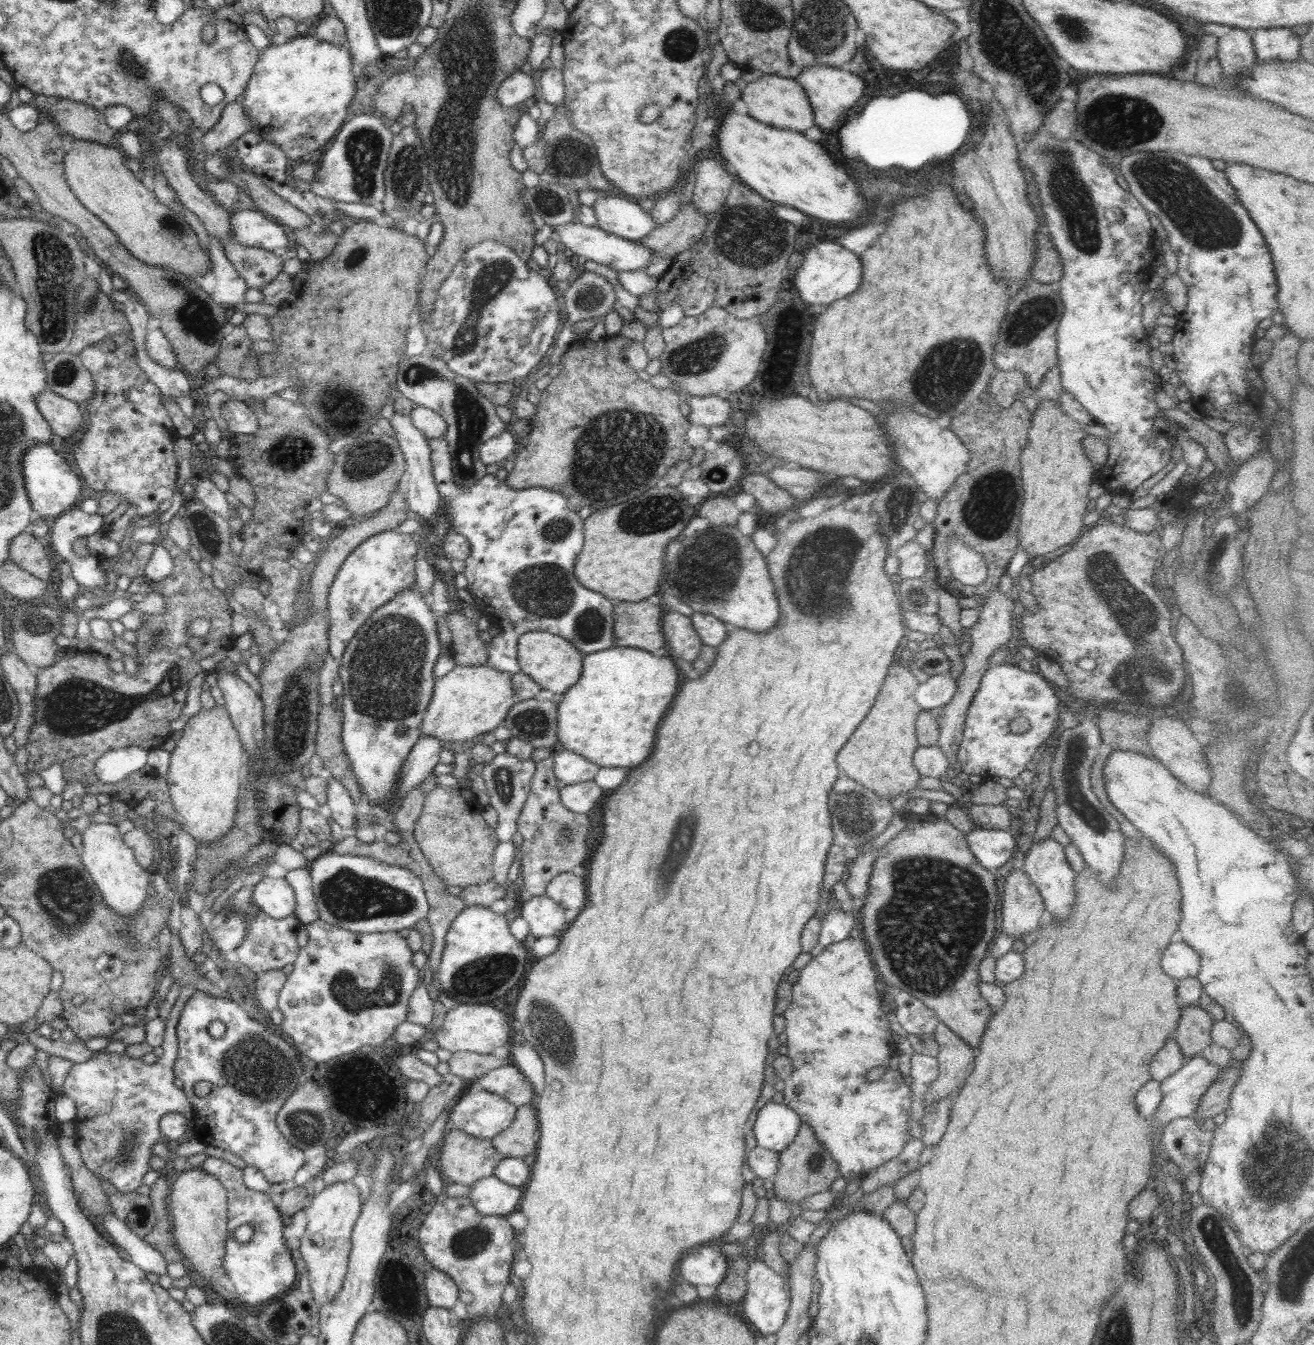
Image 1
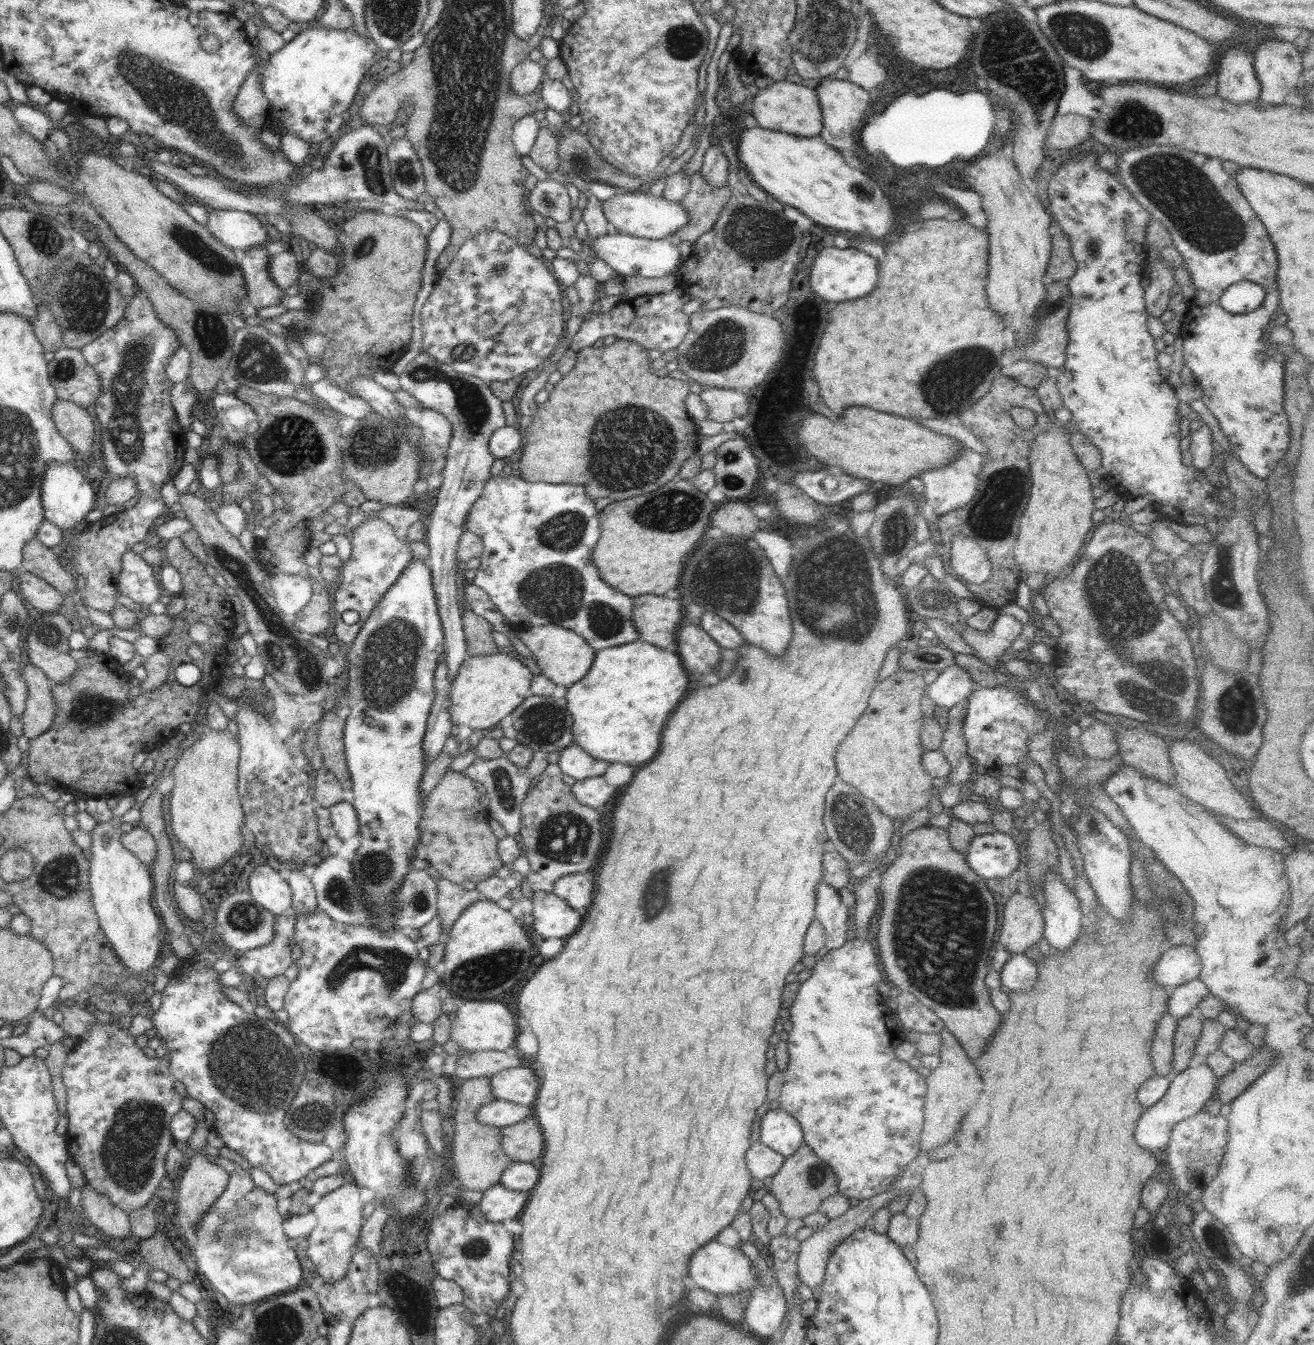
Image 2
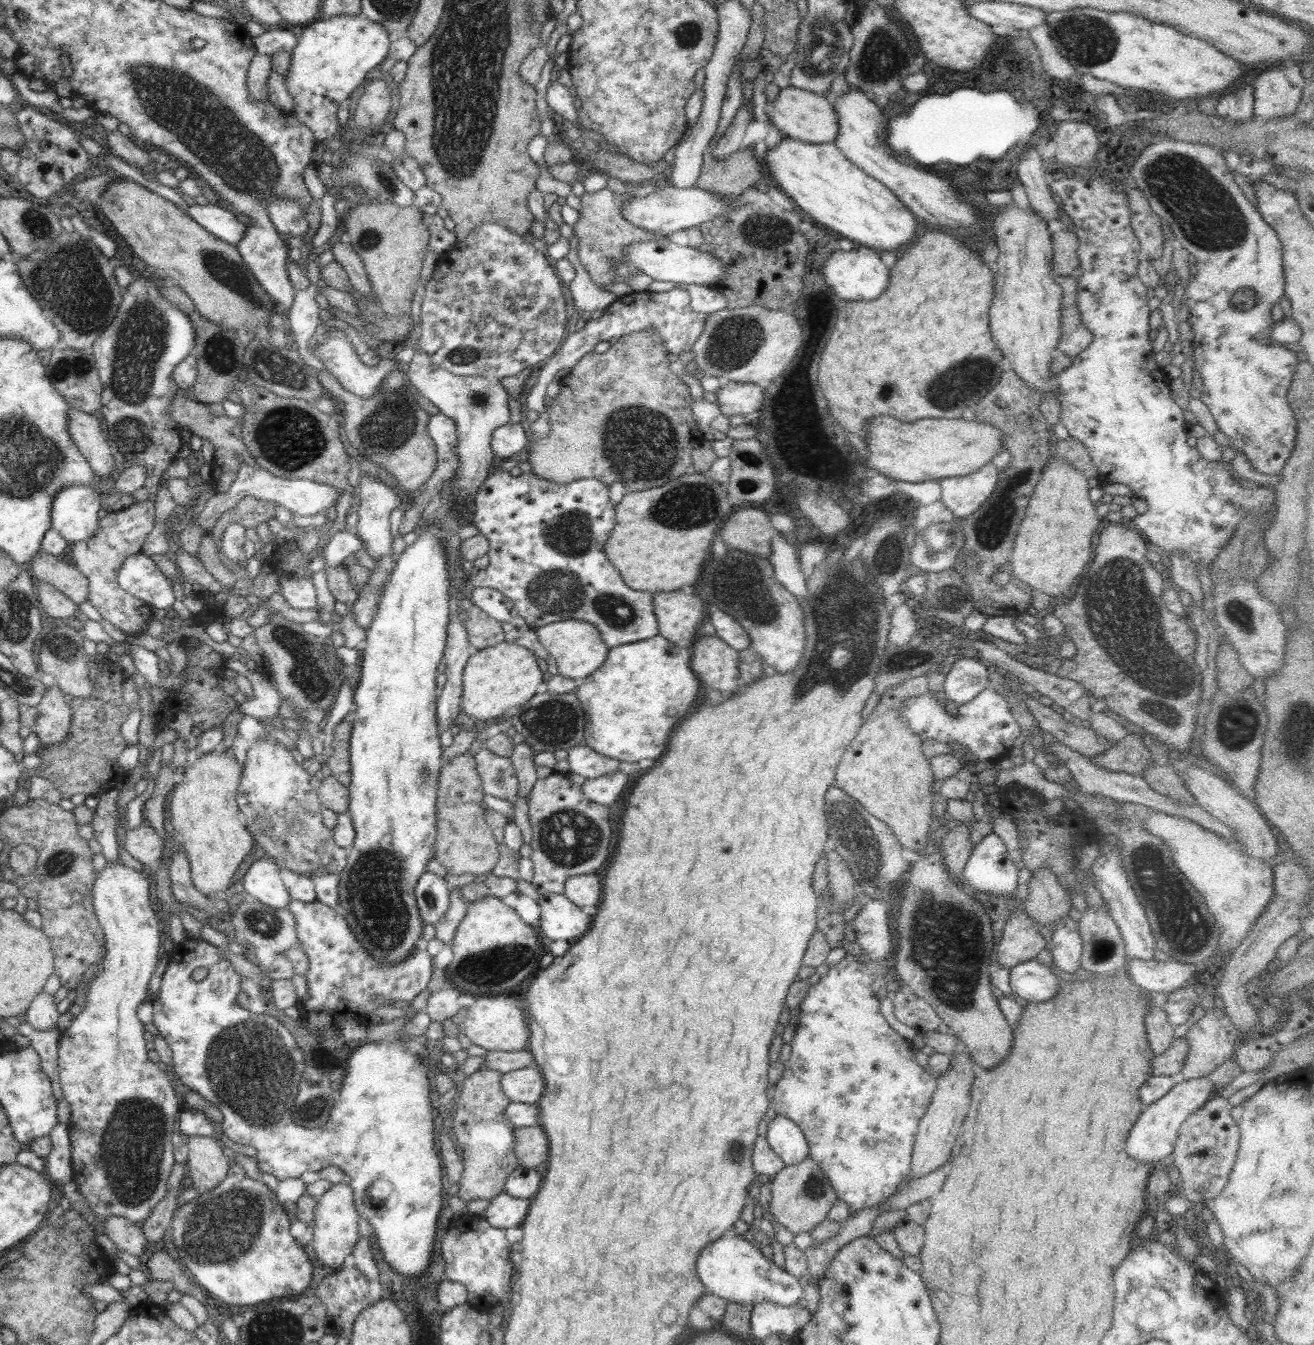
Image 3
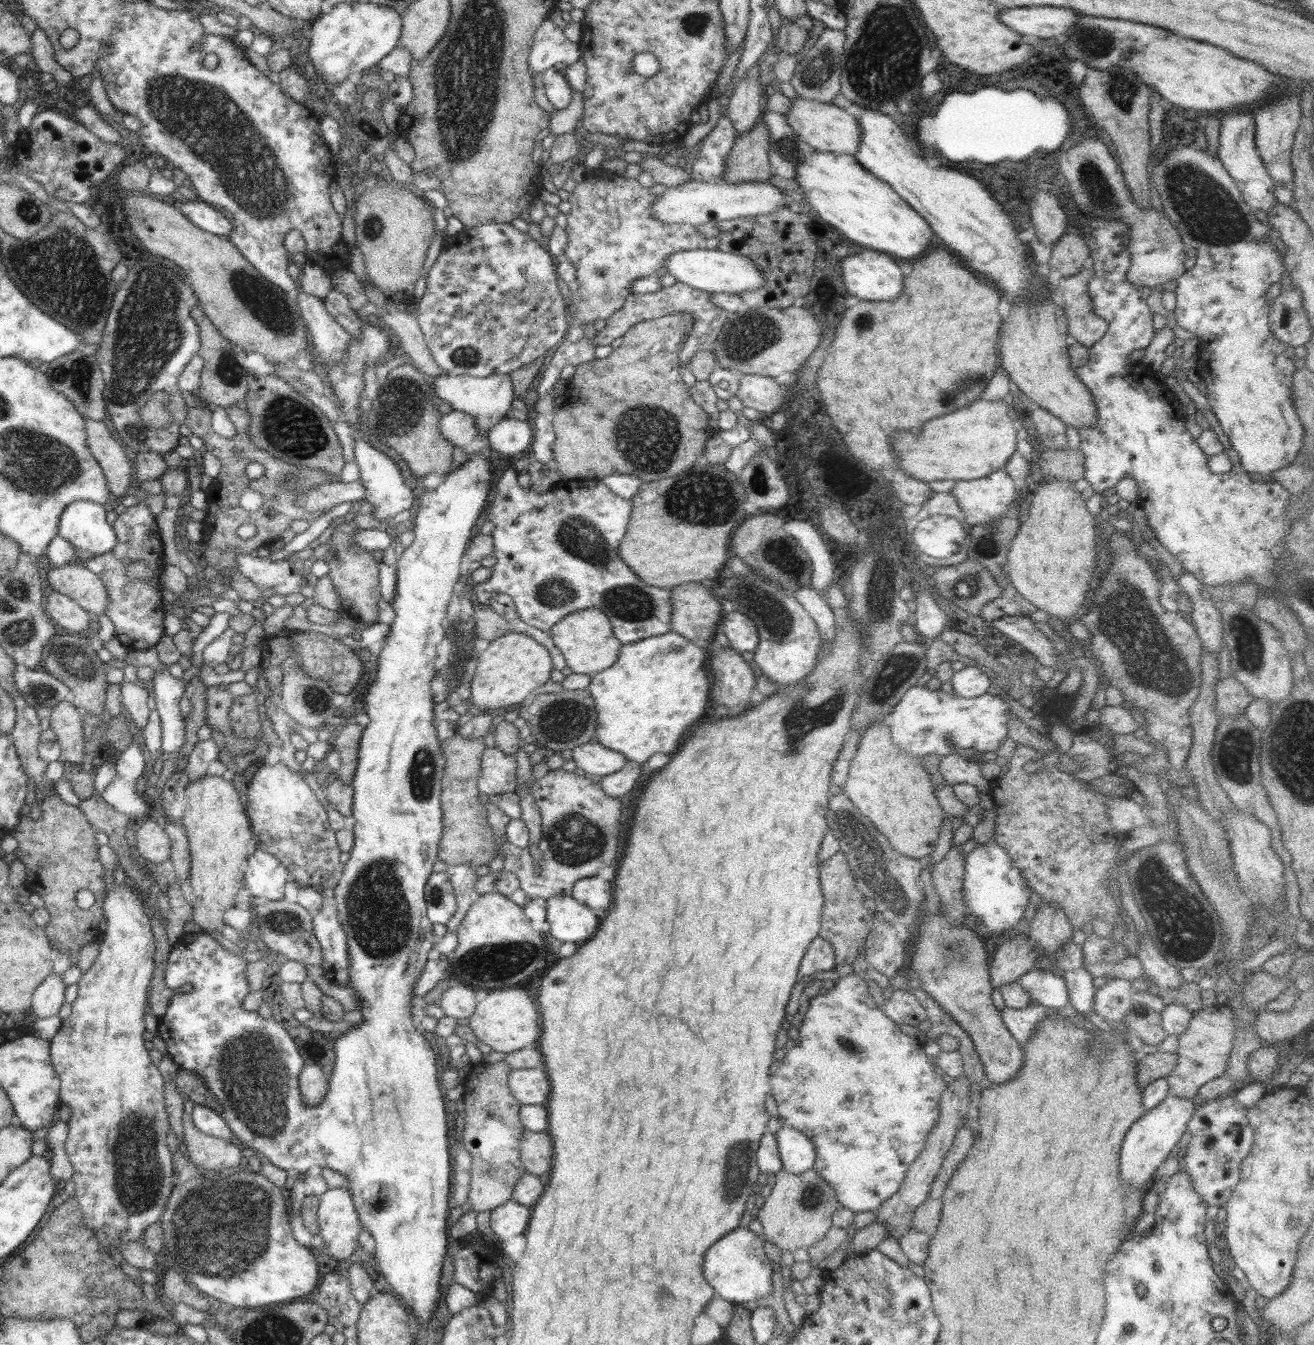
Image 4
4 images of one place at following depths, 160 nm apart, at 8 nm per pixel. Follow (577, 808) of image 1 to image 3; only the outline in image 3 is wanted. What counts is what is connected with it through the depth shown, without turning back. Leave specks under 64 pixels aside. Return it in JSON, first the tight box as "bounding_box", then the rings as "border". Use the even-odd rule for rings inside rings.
{"bounding_box":[581,770,628,804],"border":[[[619,770],[595,779],[586,779],[581,785],[582,792],[596,804],[612,804],[626,790],[628,776]]]}

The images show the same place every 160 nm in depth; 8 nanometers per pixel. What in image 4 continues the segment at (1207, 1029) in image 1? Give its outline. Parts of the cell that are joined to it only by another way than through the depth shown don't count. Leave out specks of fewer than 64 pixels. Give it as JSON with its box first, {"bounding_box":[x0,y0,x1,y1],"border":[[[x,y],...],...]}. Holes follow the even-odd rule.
{"bounding_box":[1137,1051,1178,1088],"border":[[[1156,1051],[1142,1054],[1137,1061],[1137,1083],[1140,1088],[1148,1086],[1156,1079],[1165,1079],[1174,1069],[1178,1060],[1177,1053]]]}

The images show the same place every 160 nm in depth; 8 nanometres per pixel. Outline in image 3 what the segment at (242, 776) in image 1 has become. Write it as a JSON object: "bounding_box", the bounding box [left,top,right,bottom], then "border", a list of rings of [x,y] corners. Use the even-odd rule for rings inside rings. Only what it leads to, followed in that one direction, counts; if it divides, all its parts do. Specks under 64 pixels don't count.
{"bounding_box":[170,749,255,896],"border":[[[219,749],[203,755],[193,755],[192,763],[176,781],[170,798],[170,818],[172,826],[180,833],[180,846],[184,848],[191,869],[191,880],[194,888],[200,890],[202,895],[208,896],[215,892],[224,892],[230,887],[232,876],[236,874],[240,864],[255,845],[254,838],[243,823],[239,811],[236,793],[241,777],[241,768],[234,755],[225,749]]]}

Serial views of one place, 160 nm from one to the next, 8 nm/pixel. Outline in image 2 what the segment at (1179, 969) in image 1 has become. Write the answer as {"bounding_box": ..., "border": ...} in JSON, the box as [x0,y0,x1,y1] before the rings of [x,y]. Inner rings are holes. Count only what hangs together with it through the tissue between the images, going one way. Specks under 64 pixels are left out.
{"bounding_box":[1150,945,1203,991],"border":[[[1172,945],[1172,948],[1161,956],[1150,972],[1152,976],[1156,976],[1152,980],[1164,986],[1165,991],[1199,979],[1203,965],[1193,946]]]}

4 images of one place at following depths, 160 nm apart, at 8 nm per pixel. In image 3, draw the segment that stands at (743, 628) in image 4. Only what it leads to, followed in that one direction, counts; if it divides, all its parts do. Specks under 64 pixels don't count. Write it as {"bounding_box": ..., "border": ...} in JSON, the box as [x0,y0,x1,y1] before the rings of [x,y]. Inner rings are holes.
{"bounding_box":[710,608,752,653],"border":[[[718,608],[712,609],[710,622],[714,627],[715,634],[727,646],[743,653],[750,650],[752,642],[749,634],[727,612]]]}

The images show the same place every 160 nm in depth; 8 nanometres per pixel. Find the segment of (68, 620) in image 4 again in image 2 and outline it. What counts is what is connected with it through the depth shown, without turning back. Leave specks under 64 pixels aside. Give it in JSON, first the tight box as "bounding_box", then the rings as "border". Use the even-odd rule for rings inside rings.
{"bounding_box":[15,568,64,613],"border":[[[20,568],[15,579],[18,580],[21,598],[44,613],[58,612],[64,602],[63,594],[35,574]]]}

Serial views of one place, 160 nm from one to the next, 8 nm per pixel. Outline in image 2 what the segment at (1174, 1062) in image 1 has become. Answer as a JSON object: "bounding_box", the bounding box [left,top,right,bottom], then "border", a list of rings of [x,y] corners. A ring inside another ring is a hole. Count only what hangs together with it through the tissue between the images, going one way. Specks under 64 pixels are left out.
{"bounding_box":[1150,1012,1177,1076],"border":[[[1167,1012],[1157,1024],[1150,1056],[1155,1072],[1160,1076],[1173,1075],[1173,1040],[1177,1029],[1177,1018]]]}

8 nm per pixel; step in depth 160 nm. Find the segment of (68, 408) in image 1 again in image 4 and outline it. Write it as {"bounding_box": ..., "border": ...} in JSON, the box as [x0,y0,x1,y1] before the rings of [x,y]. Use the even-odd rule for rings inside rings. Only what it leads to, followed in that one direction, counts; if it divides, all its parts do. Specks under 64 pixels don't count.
{"bounding_box":[85,418,135,497],"border":[[[90,418],[85,420],[86,445],[102,468],[112,497],[126,496],[130,484],[135,480],[133,455],[122,446],[118,438],[112,437],[104,422]]]}

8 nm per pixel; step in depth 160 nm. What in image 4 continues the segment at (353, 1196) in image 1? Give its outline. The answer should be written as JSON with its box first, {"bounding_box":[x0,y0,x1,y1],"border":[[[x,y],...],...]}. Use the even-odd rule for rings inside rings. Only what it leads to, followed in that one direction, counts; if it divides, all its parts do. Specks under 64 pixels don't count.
{"bounding_box":[317,1187,364,1263],"border":[[[347,1187],[331,1188],[323,1192],[319,1198],[317,1210],[319,1235],[323,1238],[323,1248],[330,1255],[346,1263],[356,1255],[358,1235],[364,1230],[358,1218],[356,1207]]]}

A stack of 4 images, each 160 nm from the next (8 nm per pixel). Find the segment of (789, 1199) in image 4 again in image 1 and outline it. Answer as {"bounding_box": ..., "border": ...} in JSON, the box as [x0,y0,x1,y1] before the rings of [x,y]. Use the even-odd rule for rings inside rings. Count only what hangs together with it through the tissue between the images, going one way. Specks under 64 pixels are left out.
{"bounding_box":[769,1121,840,1202],"border":[[[801,1121],[794,1140],[779,1153],[779,1167],[769,1183],[770,1193],[778,1198],[799,1202],[807,1196],[829,1190],[831,1182],[840,1174],[838,1163],[817,1139],[812,1127]]]}

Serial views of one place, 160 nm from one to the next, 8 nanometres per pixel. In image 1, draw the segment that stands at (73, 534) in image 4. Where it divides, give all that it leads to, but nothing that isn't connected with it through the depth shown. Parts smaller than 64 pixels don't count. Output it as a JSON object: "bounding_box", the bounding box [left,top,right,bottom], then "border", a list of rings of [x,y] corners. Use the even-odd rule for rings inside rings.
{"bounding_box":[21,444,86,521],"border":[[[38,444],[25,450],[21,458],[21,467],[25,478],[26,493],[34,513],[51,521],[58,518],[62,512],[77,507],[76,502],[78,502],[80,490],[86,487],[68,455],[54,450],[49,444]]]}

